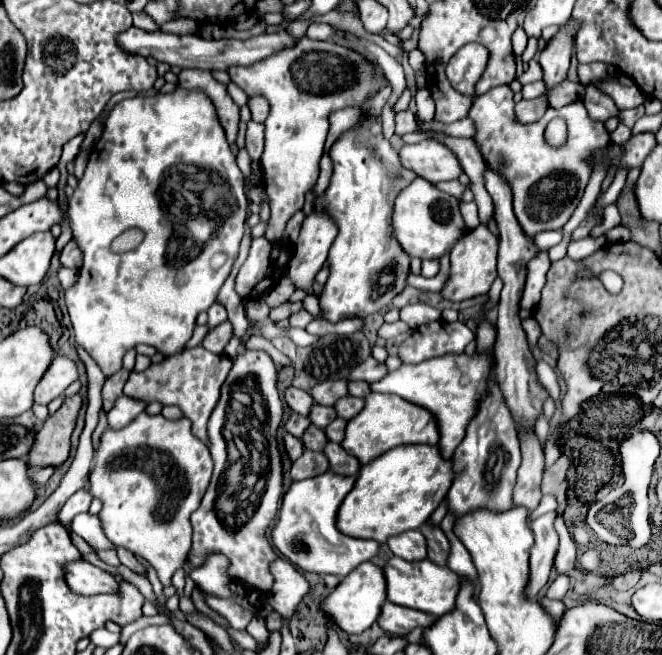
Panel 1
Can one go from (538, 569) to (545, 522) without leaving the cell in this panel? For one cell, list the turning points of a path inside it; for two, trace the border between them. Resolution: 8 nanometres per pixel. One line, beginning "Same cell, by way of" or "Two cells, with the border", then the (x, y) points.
Same cell, by way of (542, 567), (548, 545)

